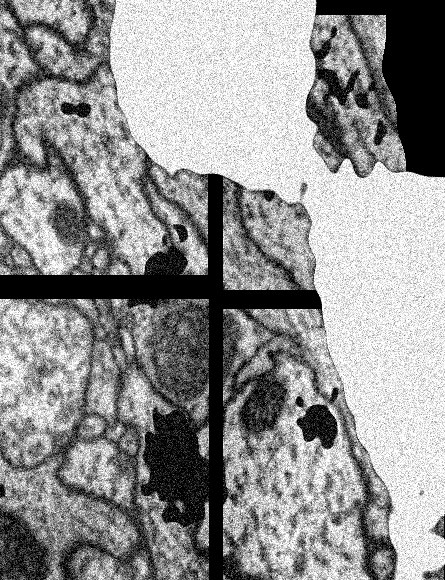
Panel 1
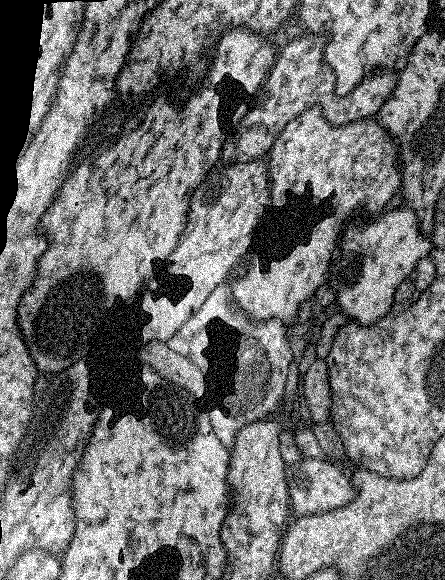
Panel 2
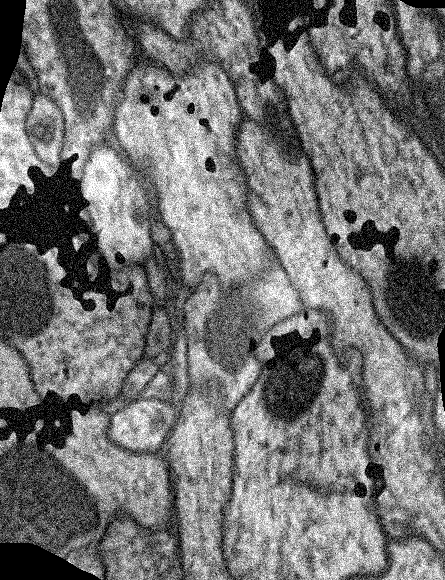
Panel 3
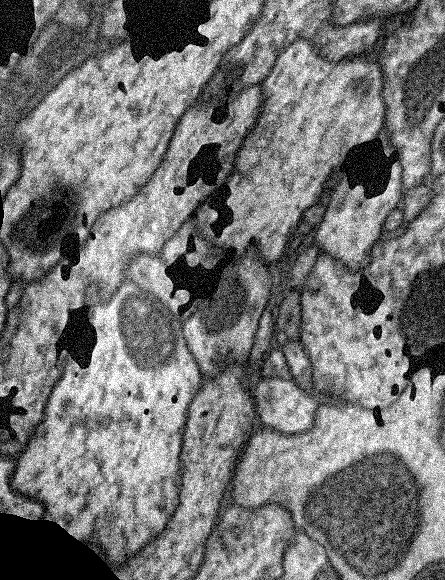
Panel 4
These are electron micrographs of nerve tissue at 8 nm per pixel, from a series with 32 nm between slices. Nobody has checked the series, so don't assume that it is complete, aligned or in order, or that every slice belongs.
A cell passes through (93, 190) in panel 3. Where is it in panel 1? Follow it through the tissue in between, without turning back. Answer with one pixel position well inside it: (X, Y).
(40, 208)

